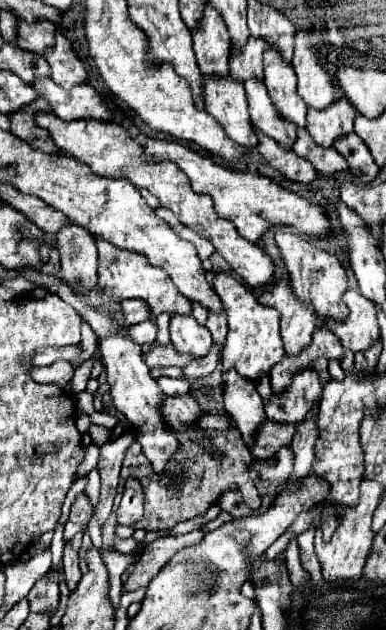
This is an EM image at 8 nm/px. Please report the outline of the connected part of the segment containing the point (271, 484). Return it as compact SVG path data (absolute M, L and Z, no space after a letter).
M281 447L277 455L269 459L255 459L249 465L249 477L255 483L257 491L263 495L261 511L267 511L267 507L271 505L271 497L275 495L275 487L279 487L279 483L283 483L291 473L293 473L291 447Z

